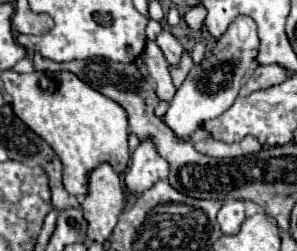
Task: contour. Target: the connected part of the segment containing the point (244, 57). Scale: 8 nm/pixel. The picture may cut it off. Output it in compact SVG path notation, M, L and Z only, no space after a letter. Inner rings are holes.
M237 16L225 34L215 40L213 50L209 50L201 64L193 66L189 76L185 78L183 86L177 90L175 98L169 104L167 114L163 116L163 122L179 134L179 138L189 140L189 134L193 134L203 120L217 118L223 114L237 98L239 88L243 84L243 78L253 68L253 60L257 58L259 50L259 36L257 36L257 24L249 16Z

